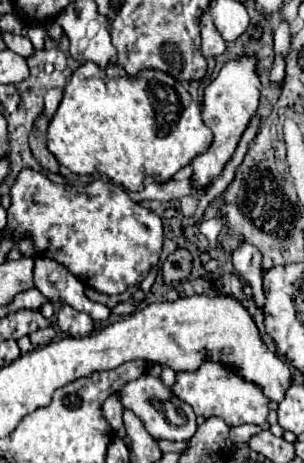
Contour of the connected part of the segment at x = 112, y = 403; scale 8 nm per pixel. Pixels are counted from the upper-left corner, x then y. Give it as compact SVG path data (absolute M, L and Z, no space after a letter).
M109 395L103 403L103 415L107 419L107 423L111 425L111 429L115 431L117 437L125 437L125 427L123 427L123 419L121 419L121 411L123 411L123 405L121 401L117 401L115 395Z

